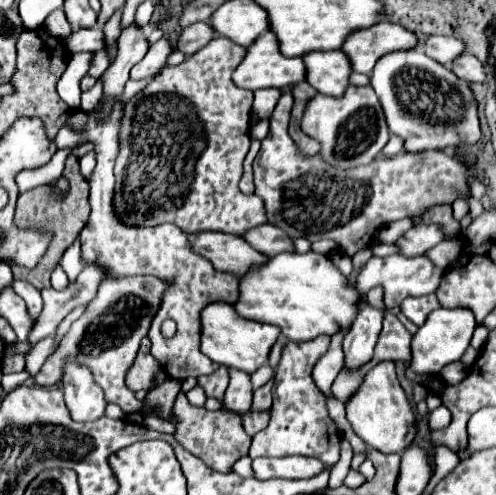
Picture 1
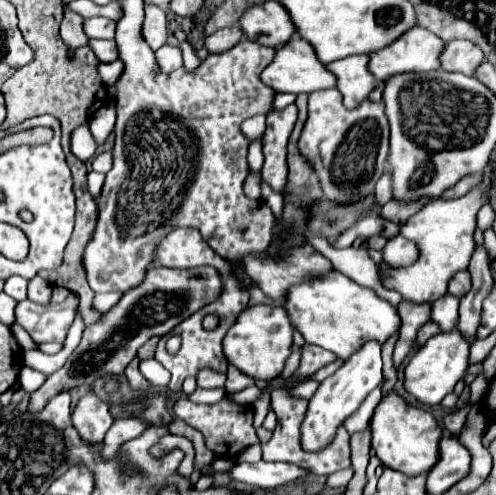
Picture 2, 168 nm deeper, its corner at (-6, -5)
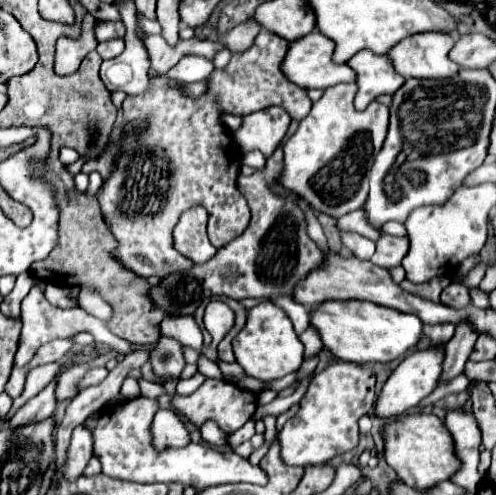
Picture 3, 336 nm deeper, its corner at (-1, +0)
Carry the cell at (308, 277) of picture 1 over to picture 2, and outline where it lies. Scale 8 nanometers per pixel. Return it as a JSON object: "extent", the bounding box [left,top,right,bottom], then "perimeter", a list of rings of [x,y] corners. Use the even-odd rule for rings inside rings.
{"extent":[282,271,400,359],"perimeter":[[[328,271],[322,277],[292,285],[282,307],[286,309],[292,327],[302,333],[306,343],[334,351],[340,359],[348,359],[370,339],[384,343],[400,329],[400,315],[388,301],[380,299],[372,289],[354,283],[340,271]]]}

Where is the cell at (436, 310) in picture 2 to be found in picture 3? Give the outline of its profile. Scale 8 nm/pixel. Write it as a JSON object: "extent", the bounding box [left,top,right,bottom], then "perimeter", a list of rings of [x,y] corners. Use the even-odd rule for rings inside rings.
{"extent":[441,284,471,308],"perimeter":[[[449,284],[441,292],[441,302],[447,306],[453,306],[453,308],[465,308],[471,302],[469,288],[463,284]]]}

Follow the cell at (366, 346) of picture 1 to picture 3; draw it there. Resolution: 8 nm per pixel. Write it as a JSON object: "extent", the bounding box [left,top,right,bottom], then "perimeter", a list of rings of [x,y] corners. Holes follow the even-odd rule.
{"extent":[277,362,375,466],"perimeter":[[[335,362],[317,372],[307,394],[301,400],[301,410],[295,418],[285,422],[277,434],[281,460],[287,466],[315,466],[325,464],[335,456],[351,452],[359,444],[357,420],[369,414],[375,402],[375,372],[373,364]]]}

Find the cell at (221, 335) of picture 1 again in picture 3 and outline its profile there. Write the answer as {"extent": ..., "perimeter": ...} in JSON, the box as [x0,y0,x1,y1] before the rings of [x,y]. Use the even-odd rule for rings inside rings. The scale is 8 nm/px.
{"extent":[233,300,303,382],"perimeter":[[[271,300],[259,302],[257,306],[249,310],[245,328],[233,340],[233,352],[235,352],[235,360],[239,362],[239,366],[249,376],[261,382],[279,380],[291,372],[297,372],[303,362],[303,344],[299,336],[295,334],[289,316],[279,306],[275,306]]]}

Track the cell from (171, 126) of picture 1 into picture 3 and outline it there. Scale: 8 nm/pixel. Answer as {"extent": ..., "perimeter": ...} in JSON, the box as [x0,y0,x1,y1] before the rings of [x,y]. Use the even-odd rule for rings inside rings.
{"extent":[97,30,311,276],"perimeter":[[[261,30],[255,44],[239,54],[233,54],[229,66],[225,70],[215,70],[209,78],[209,92],[201,96],[199,100],[191,100],[181,96],[175,88],[169,88],[169,78],[157,78],[151,80],[151,88],[139,96],[127,96],[123,102],[125,120],[131,122],[135,118],[145,116],[149,122],[149,128],[145,132],[139,132],[137,136],[129,134],[125,136],[123,154],[117,160],[117,166],[113,168],[111,178],[105,182],[105,188],[97,192],[97,200],[101,204],[101,212],[105,222],[109,224],[111,232],[119,240],[117,258],[135,274],[139,276],[163,276],[173,274],[173,270],[189,270],[193,262],[189,258],[181,256],[173,246],[173,228],[185,212],[185,206],[203,204],[209,212],[209,240],[215,248],[223,248],[233,238],[241,236],[245,228],[249,226],[251,214],[249,206],[243,198],[243,194],[237,190],[237,176],[241,166],[241,152],[237,144],[233,142],[227,128],[223,130],[223,122],[219,112],[231,112],[231,114],[251,114],[255,110],[263,110],[267,106],[281,106],[289,112],[291,118],[303,120],[311,110],[311,100],[307,96],[307,88],[293,86],[281,74],[281,62],[285,58],[285,50],[289,50],[289,42],[271,30]]]}

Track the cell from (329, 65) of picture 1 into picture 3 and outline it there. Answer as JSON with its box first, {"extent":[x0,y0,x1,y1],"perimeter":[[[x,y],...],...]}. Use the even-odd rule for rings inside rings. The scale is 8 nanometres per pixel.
{"extent":[349,50,405,110],"perimeter":[[[361,50],[349,60],[349,66],[357,72],[357,110],[365,110],[365,106],[381,94],[395,94],[405,84],[405,78],[393,70],[389,56],[377,56],[369,50]]]}

